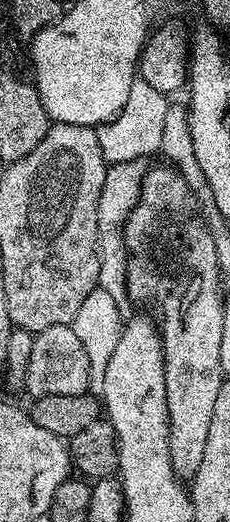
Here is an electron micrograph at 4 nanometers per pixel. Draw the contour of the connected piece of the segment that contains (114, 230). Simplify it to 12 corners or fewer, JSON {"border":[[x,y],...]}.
{"border":[[142,159],[109,164],[98,197],[97,286],[129,302],[124,223],[141,191]]}

